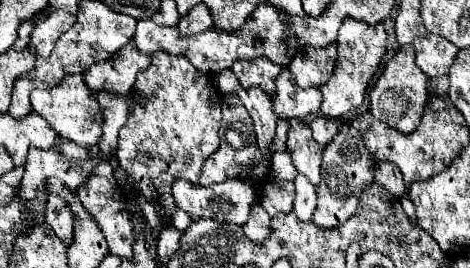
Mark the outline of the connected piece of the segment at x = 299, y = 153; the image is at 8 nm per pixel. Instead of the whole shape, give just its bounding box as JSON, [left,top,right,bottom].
[286,119,322,185]

